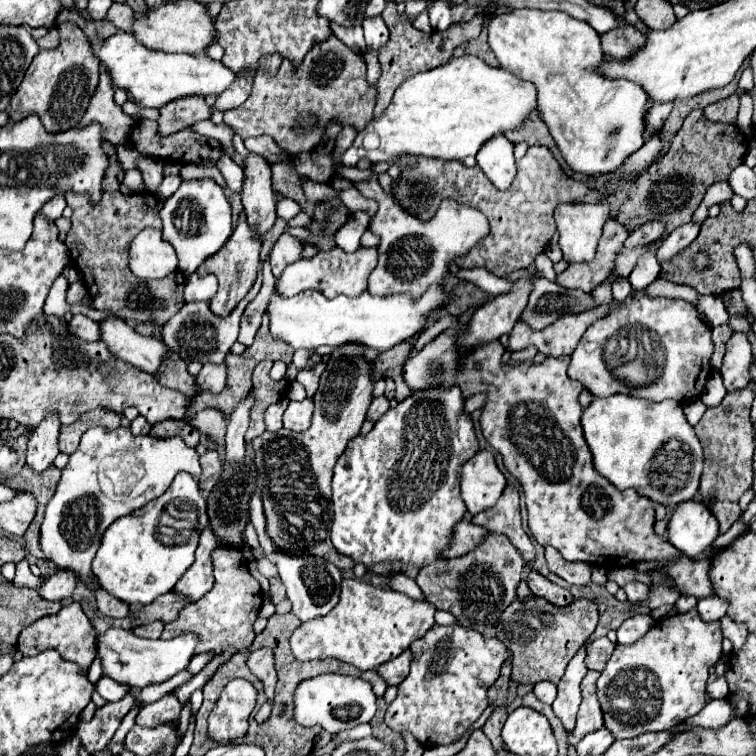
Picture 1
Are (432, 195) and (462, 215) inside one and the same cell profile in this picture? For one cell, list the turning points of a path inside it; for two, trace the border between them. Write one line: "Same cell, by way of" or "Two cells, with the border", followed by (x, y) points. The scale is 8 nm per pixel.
Two cells, with the border (414, 216), (421, 221), (431, 220), (440, 204), (445, 199), (452, 199), (482, 212), (488, 219), (489, 224)

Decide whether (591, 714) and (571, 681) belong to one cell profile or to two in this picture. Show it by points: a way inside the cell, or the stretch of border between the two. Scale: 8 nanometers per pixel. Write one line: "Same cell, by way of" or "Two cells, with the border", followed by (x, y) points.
Two cells, with the border (570, 734), (573, 732), (573, 729), (575, 728), (577, 713), (581, 704), (580, 684), (582, 683), (584, 676), (588, 673), (588, 670)

